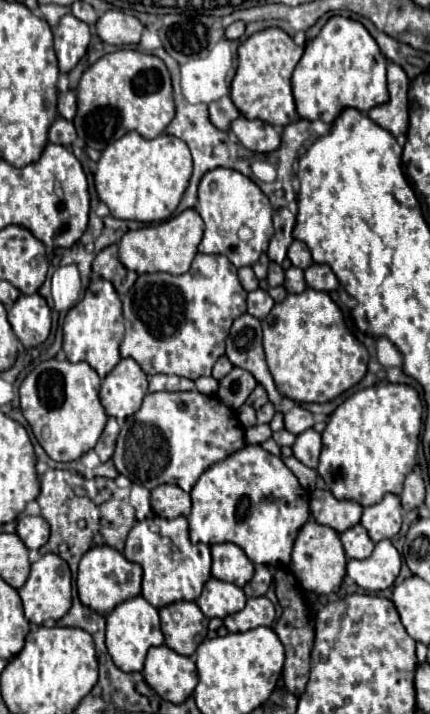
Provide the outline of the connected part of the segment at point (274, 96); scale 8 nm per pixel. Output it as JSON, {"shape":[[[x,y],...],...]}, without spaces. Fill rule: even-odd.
{"shape":[[[265,28],[243,40],[237,48],[237,72],[231,82],[231,98],[239,112],[247,118],[259,118],[273,126],[295,122],[297,110],[291,92],[291,74],[303,54],[293,38],[281,28]]]}

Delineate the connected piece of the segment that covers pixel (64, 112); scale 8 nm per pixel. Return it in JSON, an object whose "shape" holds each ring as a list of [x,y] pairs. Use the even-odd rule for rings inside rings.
{"shape":[[[67,90],[59,94],[59,114],[67,120],[73,120],[75,116],[75,90]]]}

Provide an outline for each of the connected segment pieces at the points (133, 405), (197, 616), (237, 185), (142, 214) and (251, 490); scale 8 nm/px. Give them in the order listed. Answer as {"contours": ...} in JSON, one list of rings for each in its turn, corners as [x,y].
{"contours":[[[[133,358],[121,362],[103,378],[101,404],[105,412],[119,422],[135,414],[147,394],[147,376]]],[[[173,602],[159,608],[161,630],[165,634],[165,644],[177,654],[191,656],[197,646],[207,638],[209,620],[199,610],[195,602]]],[[[227,168],[207,172],[199,184],[199,200],[195,210],[205,222],[205,234],[199,244],[201,254],[223,254],[233,266],[241,268],[253,266],[267,250],[273,236],[273,208],[261,188],[241,172]]],[[[127,132],[121,140],[109,144],[101,152],[95,172],[95,188],[99,200],[107,204],[113,218],[161,222],[175,212],[183,192],[187,190],[191,170],[191,152],[181,138],[161,134],[147,140],[137,132]]],[[[245,446],[223,462],[209,466],[191,490],[193,508],[187,516],[193,542],[237,544],[253,564],[283,568],[289,564],[299,528],[309,520],[309,492],[279,456],[261,446]]]]}

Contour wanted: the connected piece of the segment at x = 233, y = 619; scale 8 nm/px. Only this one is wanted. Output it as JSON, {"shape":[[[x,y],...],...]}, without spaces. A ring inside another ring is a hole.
{"shape":[[[255,596],[247,600],[247,606],[241,612],[235,612],[225,618],[225,626],[229,632],[247,632],[259,626],[273,626],[275,608],[269,598]]]}

